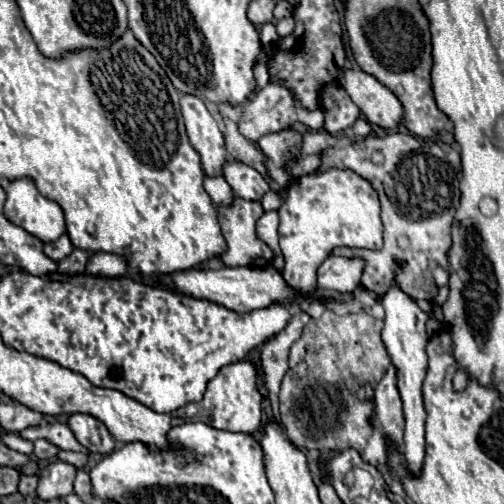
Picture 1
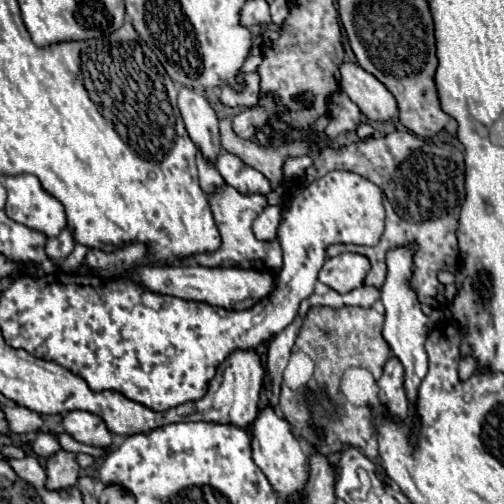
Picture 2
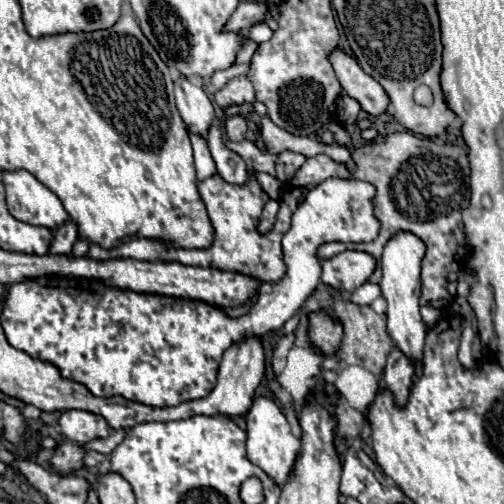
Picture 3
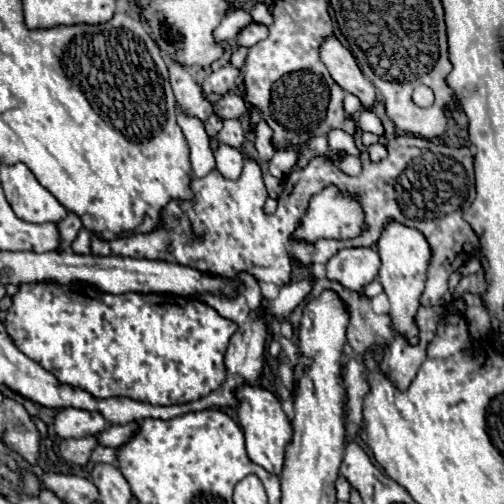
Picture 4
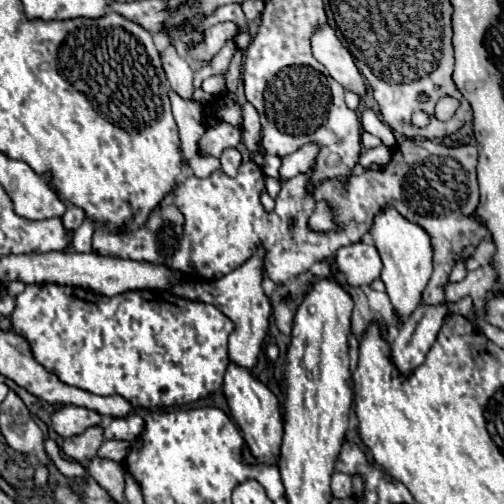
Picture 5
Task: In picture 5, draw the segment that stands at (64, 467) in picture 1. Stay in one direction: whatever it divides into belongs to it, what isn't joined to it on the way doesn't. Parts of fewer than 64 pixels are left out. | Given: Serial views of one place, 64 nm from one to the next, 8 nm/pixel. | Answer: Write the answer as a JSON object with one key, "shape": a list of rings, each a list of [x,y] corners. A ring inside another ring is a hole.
{"shape":[[[90,426],[82,434],[74,438],[66,438],[62,444],[62,452],[78,462],[86,462],[92,456],[96,456],[100,444],[104,442],[104,428],[102,426]]]}

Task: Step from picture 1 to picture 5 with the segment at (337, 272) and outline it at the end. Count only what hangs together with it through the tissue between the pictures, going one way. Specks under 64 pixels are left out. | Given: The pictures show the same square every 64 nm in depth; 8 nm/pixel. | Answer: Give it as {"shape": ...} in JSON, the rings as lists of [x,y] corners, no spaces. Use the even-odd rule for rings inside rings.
{"shape":[[[356,242],[344,246],[334,256],[334,272],[342,272],[350,286],[372,284],[380,278],[382,262],[374,244]]]}

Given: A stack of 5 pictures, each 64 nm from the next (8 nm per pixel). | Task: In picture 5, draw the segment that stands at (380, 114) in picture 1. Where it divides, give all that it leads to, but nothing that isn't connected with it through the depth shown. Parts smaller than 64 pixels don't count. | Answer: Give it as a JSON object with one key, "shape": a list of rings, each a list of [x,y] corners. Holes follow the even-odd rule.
{"shape":[[[328,24],[318,26],[310,42],[312,42],[314,58],[326,66],[326,70],[338,84],[342,84],[346,90],[352,90],[360,96],[366,94],[366,82],[362,74],[358,72],[346,46],[338,40],[336,32]]]}

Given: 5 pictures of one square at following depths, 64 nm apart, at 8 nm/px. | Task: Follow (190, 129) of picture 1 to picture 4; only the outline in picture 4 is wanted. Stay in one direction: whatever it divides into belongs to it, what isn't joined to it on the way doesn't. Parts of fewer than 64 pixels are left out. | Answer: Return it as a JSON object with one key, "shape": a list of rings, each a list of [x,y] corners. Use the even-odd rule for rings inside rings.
{"shape":[[[170,62],[168,72],[170,72],[170,84],[172,84],[172,90],[174,90],[176,102],[190,116],[196,116],[202,122],[206,122],[208,116],[214,114],[214,106],[202,96],[202,88],[194,82],[188,68],[180,62]]]}

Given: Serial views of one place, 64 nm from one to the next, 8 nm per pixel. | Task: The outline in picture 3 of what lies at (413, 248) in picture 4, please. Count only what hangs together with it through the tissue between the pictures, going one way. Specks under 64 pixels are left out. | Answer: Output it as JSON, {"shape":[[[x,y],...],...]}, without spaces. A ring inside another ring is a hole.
{"shape":[[[396,232],[384,246],[382,252],[382,278],[380,288],[382,296],[388,300],[388,334],[392,336],[394,344],[416,362],[416,376],[420,376],[422,368],[422,350],[426,338],[426,326],[420,320],[420,266],[426,254],[424,242],[412,232]]]}

